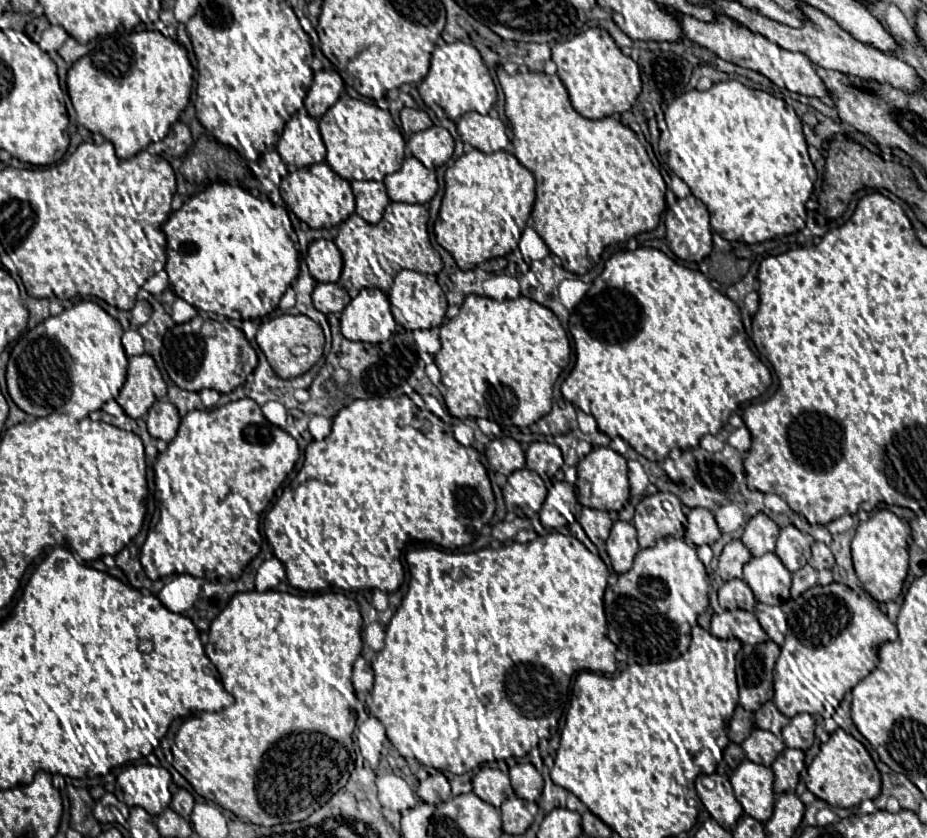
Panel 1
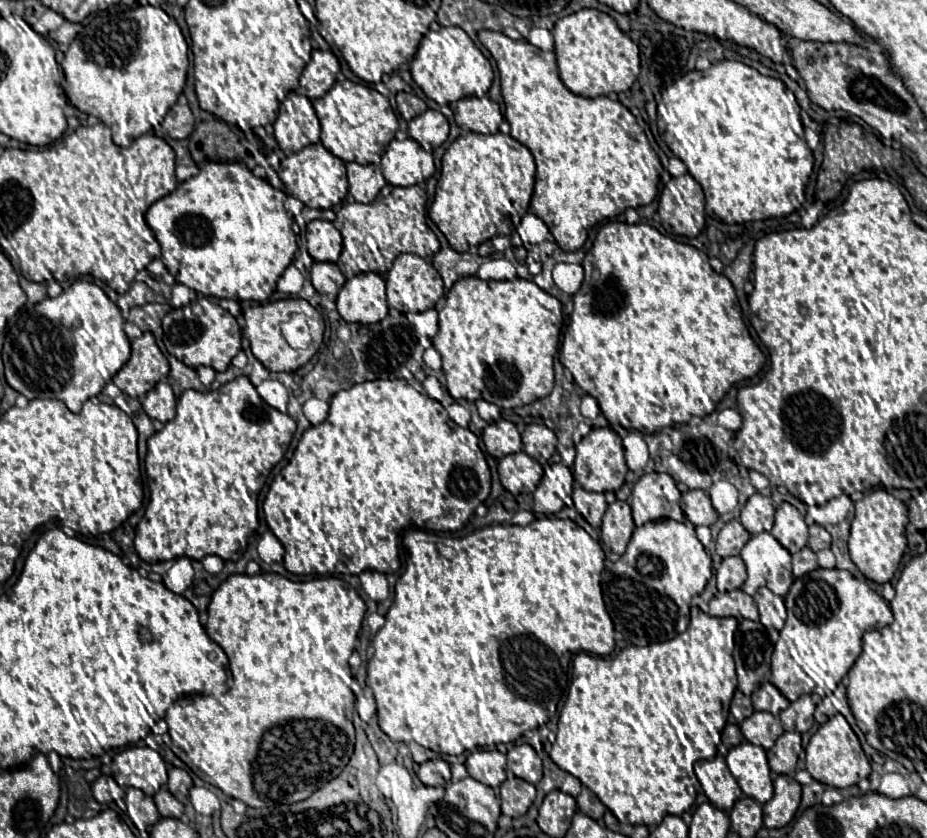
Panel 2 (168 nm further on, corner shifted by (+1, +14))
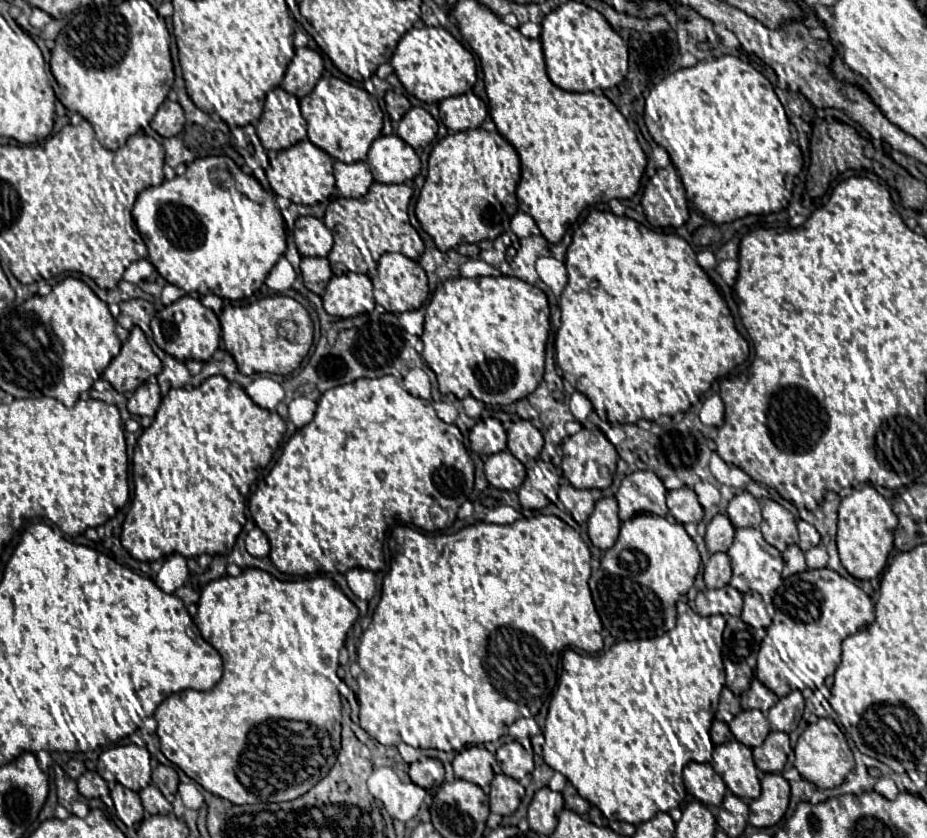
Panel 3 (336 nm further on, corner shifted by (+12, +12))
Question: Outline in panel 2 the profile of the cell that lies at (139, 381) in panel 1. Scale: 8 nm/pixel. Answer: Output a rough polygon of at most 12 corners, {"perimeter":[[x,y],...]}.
{"perimeter":[[154,334],[132,340],[112,382],[142,398],[170,372]]}

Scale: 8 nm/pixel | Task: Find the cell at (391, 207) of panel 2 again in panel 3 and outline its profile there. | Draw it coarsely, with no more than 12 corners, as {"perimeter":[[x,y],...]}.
{"perimeter":[[373,182],[325,212],[333,272],[377,274],[385,252],[417,260],[411,186]]}

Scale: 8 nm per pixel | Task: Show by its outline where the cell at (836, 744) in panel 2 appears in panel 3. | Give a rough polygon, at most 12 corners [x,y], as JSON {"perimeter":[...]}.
{"perimeter":[[831,718],[809,724],[795,768],[817,788],[837,788],[855,760]]}

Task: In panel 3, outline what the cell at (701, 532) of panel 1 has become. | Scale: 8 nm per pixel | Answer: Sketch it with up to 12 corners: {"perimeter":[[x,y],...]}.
{"perimeter":[[691,488],[671,490],[667,508],[681,524],[703,520]]}

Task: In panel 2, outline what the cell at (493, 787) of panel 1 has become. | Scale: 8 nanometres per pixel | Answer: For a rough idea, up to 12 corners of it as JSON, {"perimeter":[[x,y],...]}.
{"perimeter":[[476,750],[468,774],[498,790],[506,780],[506,756]]}

